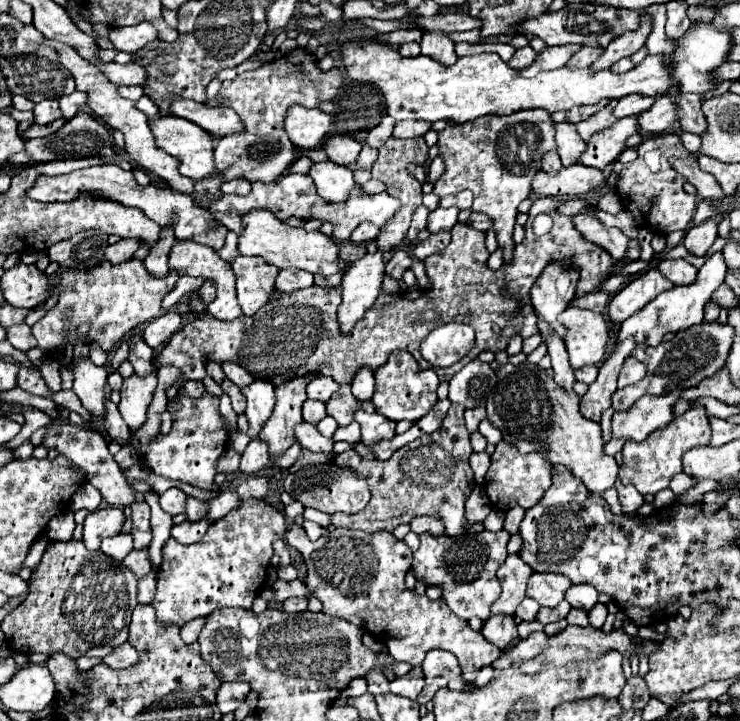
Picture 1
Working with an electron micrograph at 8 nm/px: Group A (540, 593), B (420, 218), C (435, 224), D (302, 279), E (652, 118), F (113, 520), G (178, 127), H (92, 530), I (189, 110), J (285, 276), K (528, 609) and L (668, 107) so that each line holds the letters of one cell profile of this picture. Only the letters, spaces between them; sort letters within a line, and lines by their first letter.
A
B
C
D J
E L
F H
G
I
K

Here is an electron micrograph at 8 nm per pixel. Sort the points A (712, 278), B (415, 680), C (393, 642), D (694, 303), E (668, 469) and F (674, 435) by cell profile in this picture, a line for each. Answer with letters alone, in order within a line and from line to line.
A D
B
C
E F

